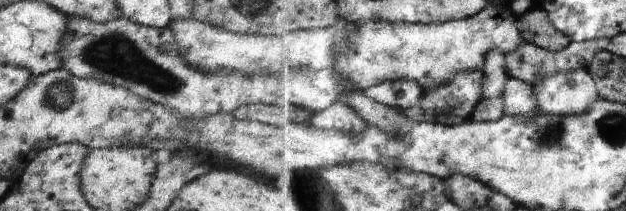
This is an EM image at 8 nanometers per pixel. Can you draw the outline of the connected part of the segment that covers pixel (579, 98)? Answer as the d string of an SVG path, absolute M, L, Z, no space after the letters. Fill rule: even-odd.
M586 69L546 75L535 84L534 91L542 112L558 115L586 113L602 99L592 74Z

